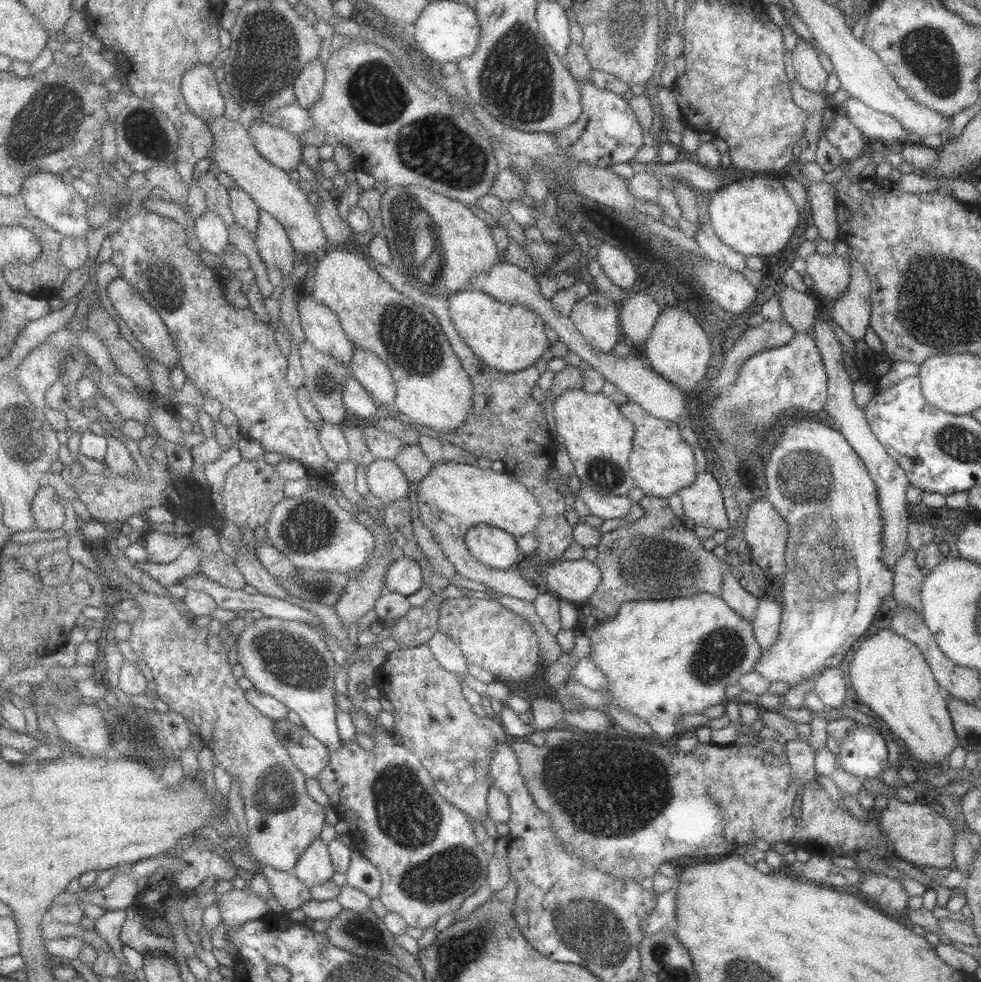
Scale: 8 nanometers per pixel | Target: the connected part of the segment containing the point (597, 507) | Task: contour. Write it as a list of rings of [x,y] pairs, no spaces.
[[[582,486],[576,496],[581,498],[589,508],[592,516],[599,516],[605,520],[620,520],[630,514],[634,501],[627,496],[615,496],[595,492]]]

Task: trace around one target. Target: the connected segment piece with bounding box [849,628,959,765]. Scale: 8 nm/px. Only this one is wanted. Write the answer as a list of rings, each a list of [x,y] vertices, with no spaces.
[[[890,628],[871,632],[862,638],[862,644],[849,666],[850,678],[855,690],[853,702],[862,702],[870,712],[876,712],[884,722],[884,726],[888,726],[896,736],[904,740],[904,744],[914,758],[935,765],[936,762],[944,762],[959,745],[947,707],[949,694],[940,688],[922,651],[913,642],[895,634]]]

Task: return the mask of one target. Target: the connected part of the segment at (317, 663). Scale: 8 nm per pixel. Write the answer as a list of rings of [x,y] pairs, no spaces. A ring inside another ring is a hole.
[[[266,614],[261,619],[251,619],[248,628],[238,641],[240,648],[239,661],[245,669],[245,676],[254,684],[255,688],[275,696],[285,702],[291,710],[300,714],[304,725],[320,740],[323,740],[330,749],[342,748],[344,739],[338,722],[339,710],[337,707],[337,670],[339,664],[333,649],[329,647],[322,632],[302,620],[288,620],[272,617]]]

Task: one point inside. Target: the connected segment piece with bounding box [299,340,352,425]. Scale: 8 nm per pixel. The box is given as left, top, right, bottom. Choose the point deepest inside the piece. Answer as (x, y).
(327, 376)

